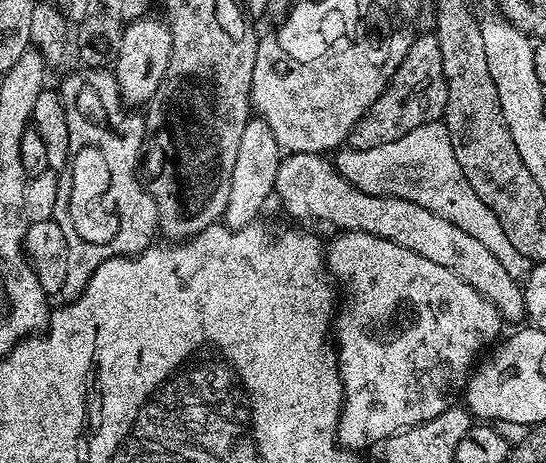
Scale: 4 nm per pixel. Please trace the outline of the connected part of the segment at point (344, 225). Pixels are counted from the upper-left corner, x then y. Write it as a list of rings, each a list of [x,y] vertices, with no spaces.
[[[292,153],[283,156],[280,167],[278,168],[277,192],[282,193],[282,205],[294,217],[306,221],[309,217],[315,217],[318,221],[331,221],[335,225],[335,230],[345,231],[364,231],[377,237],[388,239],[400,247],[408,247],[408,251],[416,251],[416,255],[424,255],[424,259],[432,259],[432,263],[440,263],[440,267],[448,267],[464,283],[468,283],[480,295],[484,295],[489,301],[497,307],[498,314],[503,322],[523,320],[526,317],[526,294],[519,278],[513,277],[504,269],[496,256],[492,255],[488,248],[473,235],[468,235],[455,223],[450,223],[447,219],[442,219],[439,215],[433,214],[432,211],[425,210],[424,207],[418,206],[414,202],[401,197],[377,197],[372,194],[365,194],[364,191],[358,190],[354,185],[342,177],[337,168],[334,169],[329,165],[327,158],[320,153]]]

